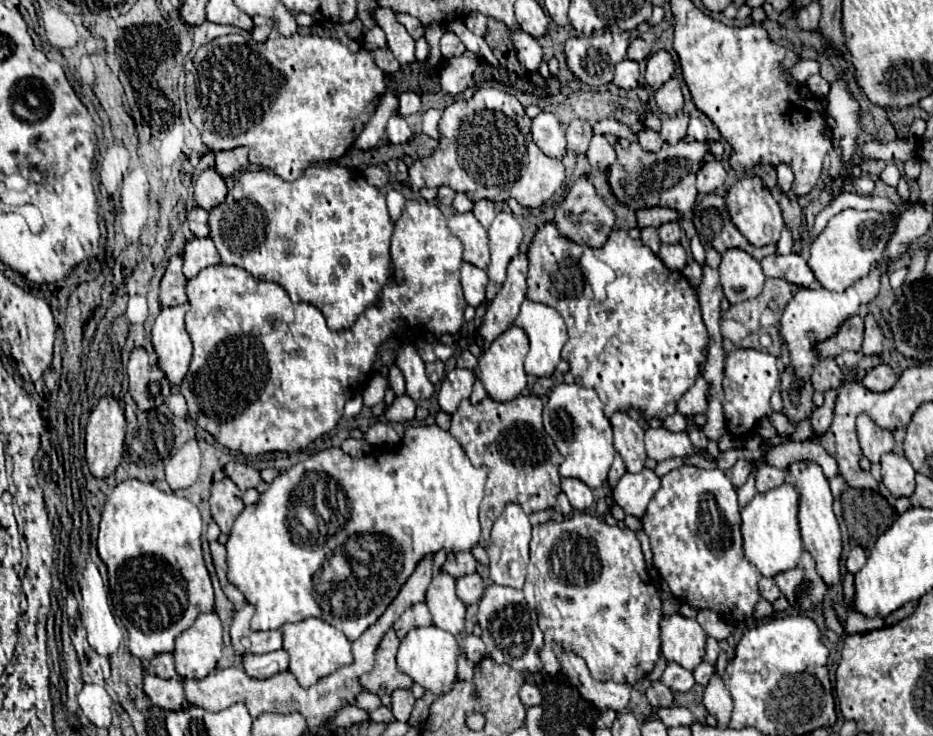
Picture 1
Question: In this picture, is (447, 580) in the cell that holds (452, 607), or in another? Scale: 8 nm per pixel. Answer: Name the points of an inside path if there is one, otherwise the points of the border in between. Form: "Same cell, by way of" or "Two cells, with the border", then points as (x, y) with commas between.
Same cell, by way of (448, 594)

